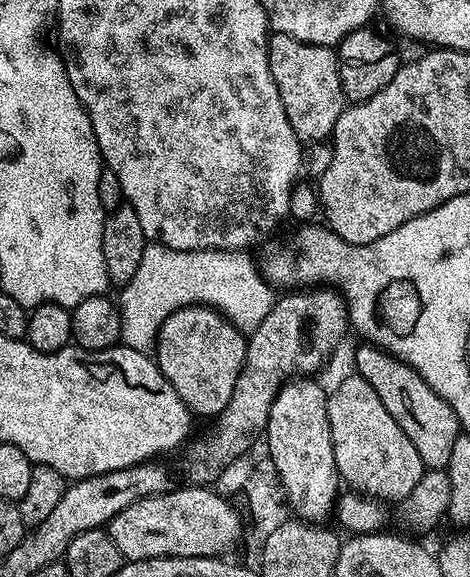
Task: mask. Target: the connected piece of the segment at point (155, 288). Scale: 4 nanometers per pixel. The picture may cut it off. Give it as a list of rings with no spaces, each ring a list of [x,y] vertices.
[[[150,243],[142,251],[142,263],[134,279],[119,290],[120,340],[131,349],[151,350],[156,343],[160,324],[171,313],[187,305],[206,305],[221,313],[234,328],[245,335],[258,331],[258,323],[270,315],[278,297],[273,286],[260,274],[257,262],[244,251],[195,249],[174,251]]]

